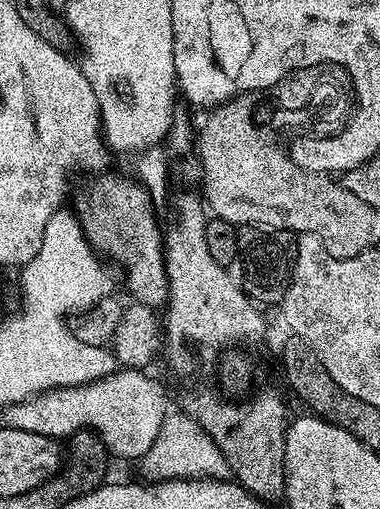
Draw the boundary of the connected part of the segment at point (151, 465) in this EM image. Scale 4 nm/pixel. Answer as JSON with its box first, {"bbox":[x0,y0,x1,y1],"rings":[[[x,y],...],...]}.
{"bbox":[139,413,231,483],"rings":[[[170,413],[166,416],[163,420],[163,428],[159,428],[159,436],[155,436],[155,442],[151,444],[151,448],[147,448],[147,452],[139,459],[142,474],[140,477],[146,483],[166,482],[172,478],[220,478],[225,480],[230,477],[231,471],[227,460],[219,452],[219,448],[211,440],[209,433],[197,423],[196,418],[188,413],[185,414]]]}

